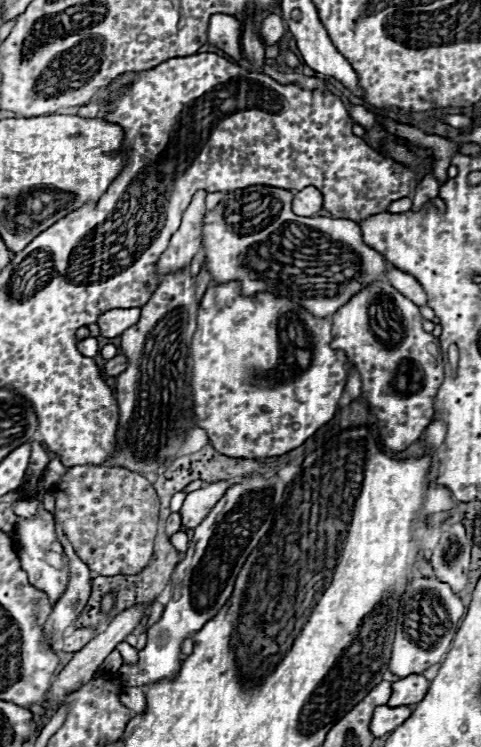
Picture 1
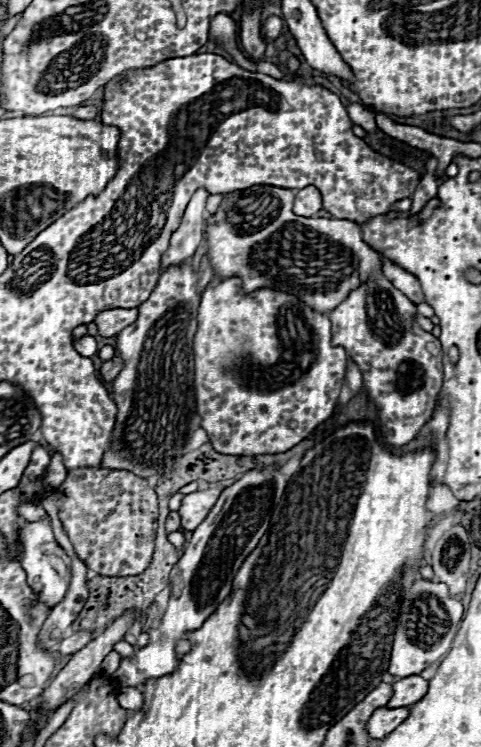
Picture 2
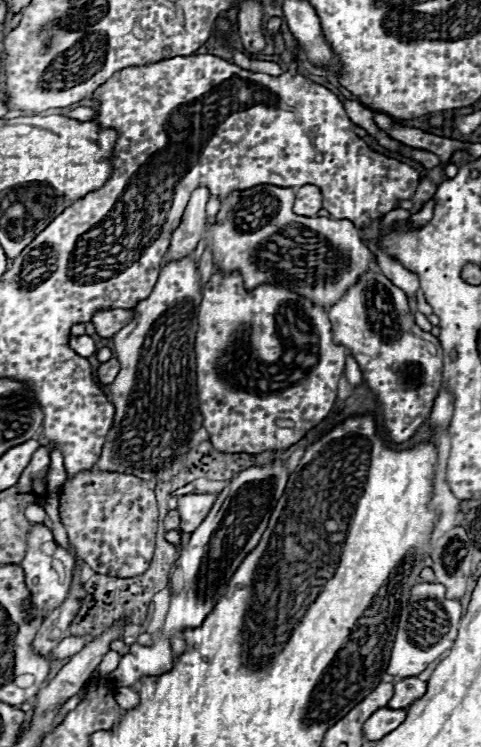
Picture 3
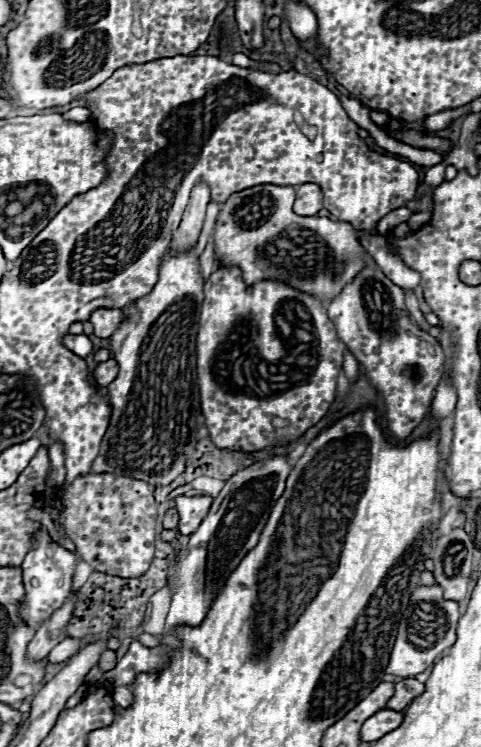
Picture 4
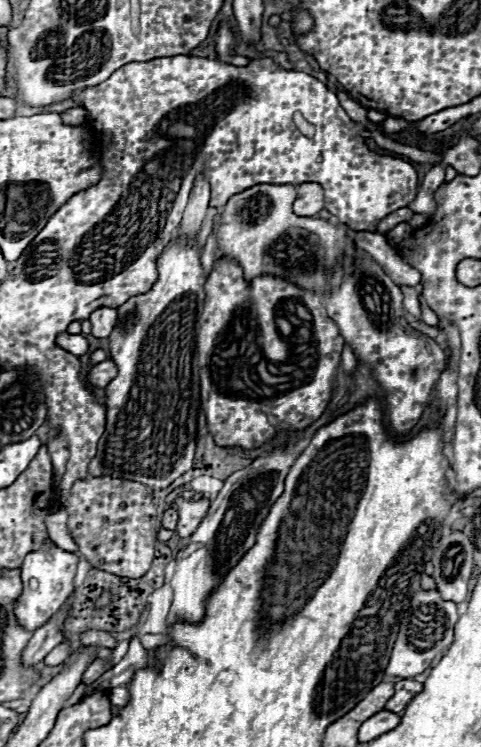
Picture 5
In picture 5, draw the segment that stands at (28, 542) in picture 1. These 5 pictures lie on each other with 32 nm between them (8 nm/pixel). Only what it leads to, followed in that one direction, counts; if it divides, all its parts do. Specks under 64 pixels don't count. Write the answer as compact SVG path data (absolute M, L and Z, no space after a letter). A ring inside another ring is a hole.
M40 544L38 550L30 552L24 558L22 564L22 596L16 600L14 606L14 614L20 622L20 626L24 626L26 630L36 630L40 628L46 620L50 620L52 614L56 614L62 604L70 598L70 594L74 592L74 574L76 574L76 564L78 564L78 556L72 552L66 552L58 546L50 546L50 544Z

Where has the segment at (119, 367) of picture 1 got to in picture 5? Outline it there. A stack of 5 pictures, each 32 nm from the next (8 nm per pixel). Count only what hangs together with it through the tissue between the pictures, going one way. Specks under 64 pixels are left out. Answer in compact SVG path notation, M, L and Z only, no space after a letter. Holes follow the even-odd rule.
M104 360L90 370L88 380L90 380L90 386L94 388L106 388L114 380L114 376L116 376L116 364L112 360Z

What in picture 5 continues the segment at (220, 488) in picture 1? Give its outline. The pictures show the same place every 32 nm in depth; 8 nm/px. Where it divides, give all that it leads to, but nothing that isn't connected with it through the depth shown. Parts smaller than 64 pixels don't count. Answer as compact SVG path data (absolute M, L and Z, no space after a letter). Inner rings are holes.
M176 498L176 506L178 506L178 512L180 512L180 520L178 520L178 526L176 526L178 536L186 538L198 528L200 520L204 518L204 512L208 512L208 504L210 504L208 498L200 498L200 500Z

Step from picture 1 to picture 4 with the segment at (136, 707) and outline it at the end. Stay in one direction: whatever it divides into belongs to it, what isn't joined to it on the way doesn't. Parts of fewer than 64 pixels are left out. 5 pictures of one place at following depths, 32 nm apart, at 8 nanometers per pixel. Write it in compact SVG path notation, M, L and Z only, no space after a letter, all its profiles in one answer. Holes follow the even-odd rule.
M114 688L114 694L112 694L114 702L120 706L120 708L128 708L134 704L132 700L132 690L130 688Z

